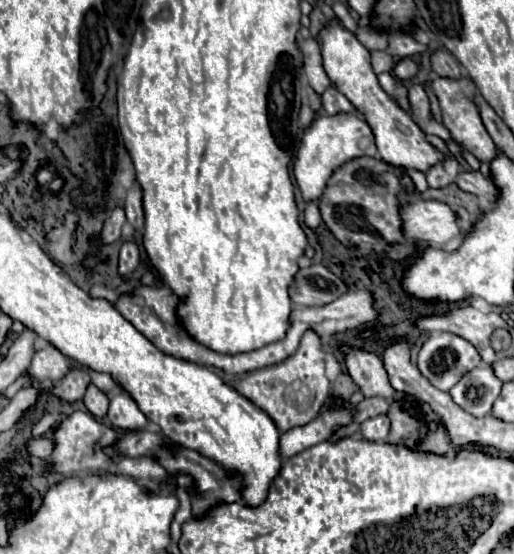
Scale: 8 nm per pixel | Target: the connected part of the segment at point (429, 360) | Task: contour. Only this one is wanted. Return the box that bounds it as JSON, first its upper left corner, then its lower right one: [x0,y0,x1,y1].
[416,332,480,392]

